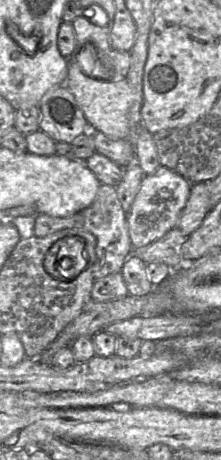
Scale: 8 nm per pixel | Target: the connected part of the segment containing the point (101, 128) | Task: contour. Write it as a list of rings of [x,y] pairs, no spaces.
[[[75,56],[68,59],[68,76],[65,85],[75,96],[77,103],[87,119],[89,129],[97,130],[112,139],[131,139],[132,130],[128,122],[128,112],[132,104],[133,92],[124,78],[119,81],[107,81],[85,74]]]

